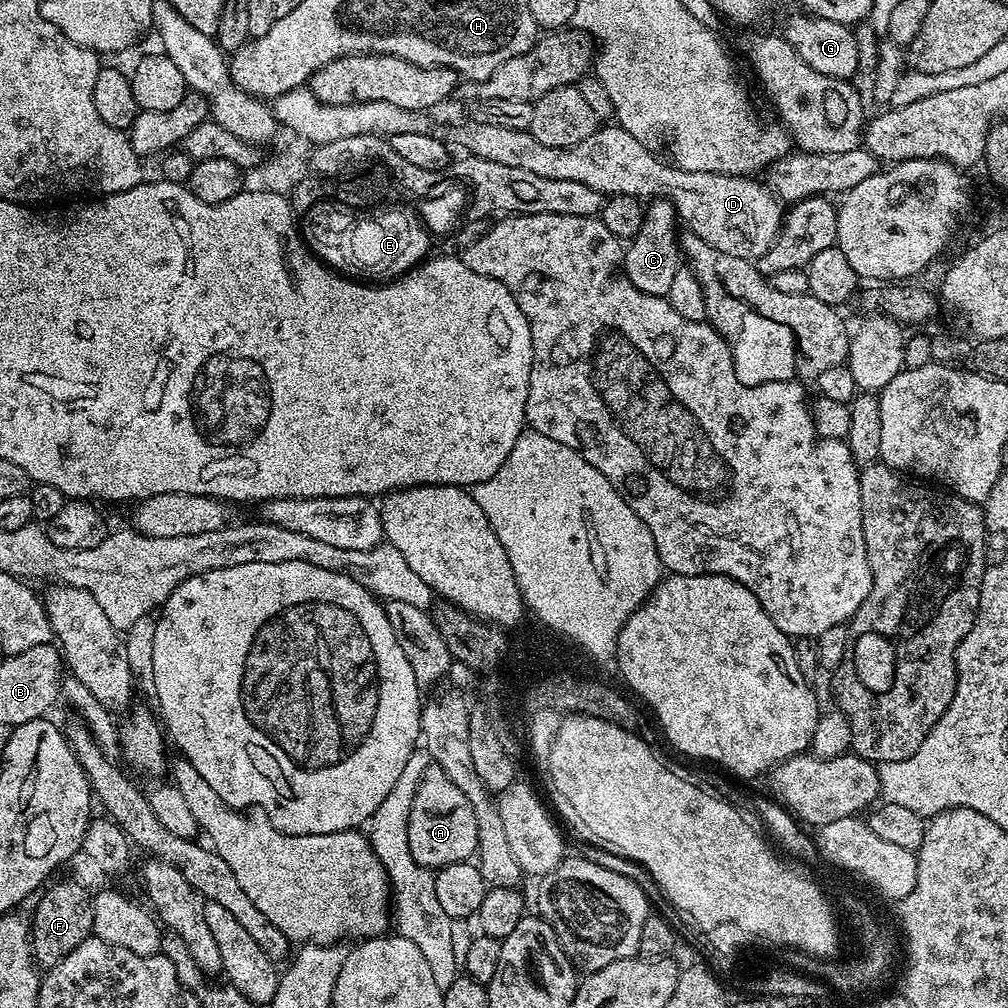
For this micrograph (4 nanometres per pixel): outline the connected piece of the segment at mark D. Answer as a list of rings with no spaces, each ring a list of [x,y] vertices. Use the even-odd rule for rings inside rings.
[[[471,119],[465,120],[460,128],[452,132],[451,143],[462,146],[464,152],[475,155],[480,159],[494,161],[512,168],[522,168],[537,176],[554,180],[571,180],[582,182],[582,186],[590,186],[590,190],[598,190],[602,194],[630,194],[641,198],[669,198],[676,206],[676,212],[687,231],[693,232],[710,246],[722,250],[722,254],[734,254],[734,258],[756,261],[759,256],[766,254],[770,246],[775,243],[782,229],[781,201],[772,188],[760,185],[759,179],[752,176],[731,176],[722,172],[703,172],[702,170],[686,170],[677,168],[671,163],[663,164],[654,153],[648,152],[644,140],[634,138],[625,128],[611,126],[612,128],[597,127],[590,138],[578,142],[570,147],[545,146],[534,138],[530,131],[512,130],[502,122],[480,123]]]

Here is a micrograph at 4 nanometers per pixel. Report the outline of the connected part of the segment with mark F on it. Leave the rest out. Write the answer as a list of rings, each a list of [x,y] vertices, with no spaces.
[[[64,880],[53,888],[47,888],[39,893],[41,896],[36,904],[36,913],[30,919],[32,959],[44,970],[53,968],[66,953],[74,950],[74,946],[87,940],[92,935],[94,926],[91,891],[87,892],[82,885],[75,884],[72,880]]]

